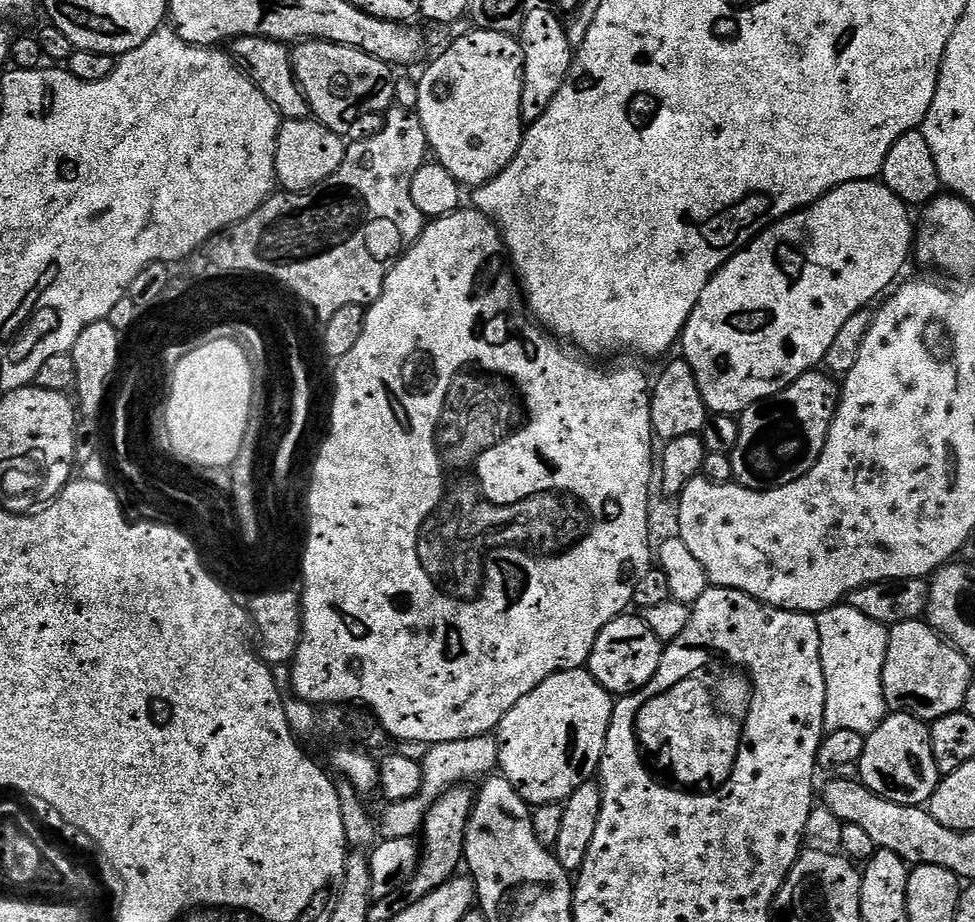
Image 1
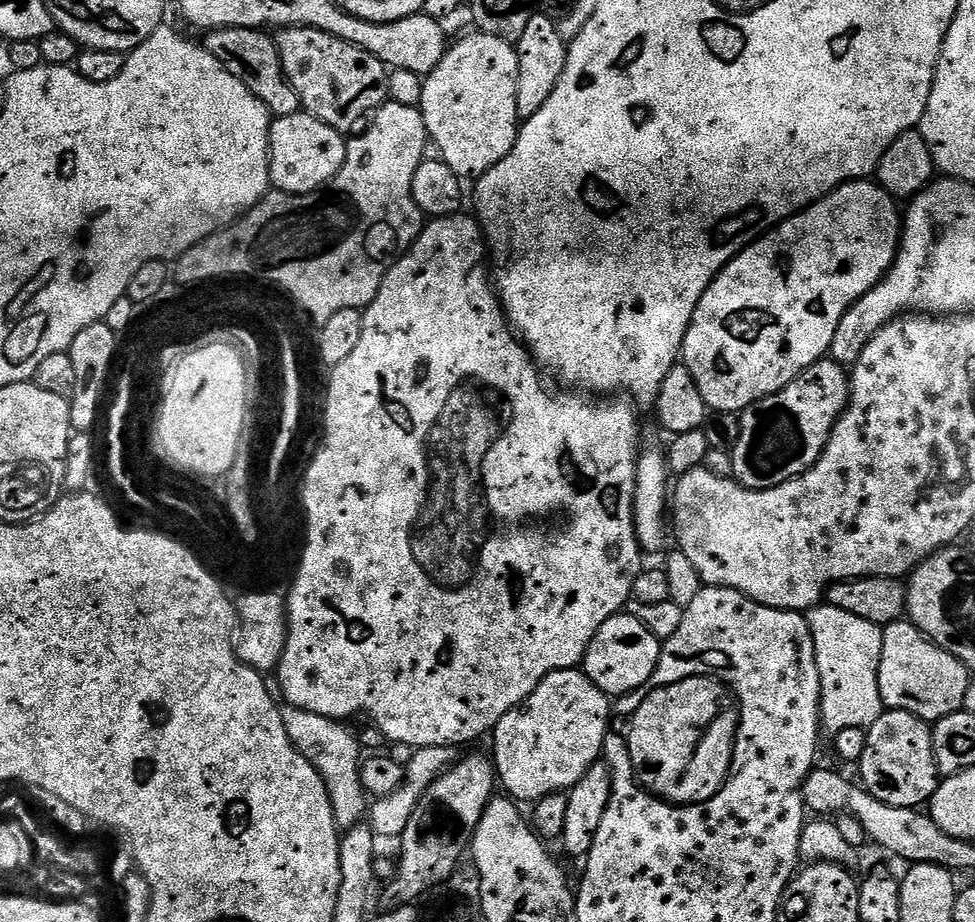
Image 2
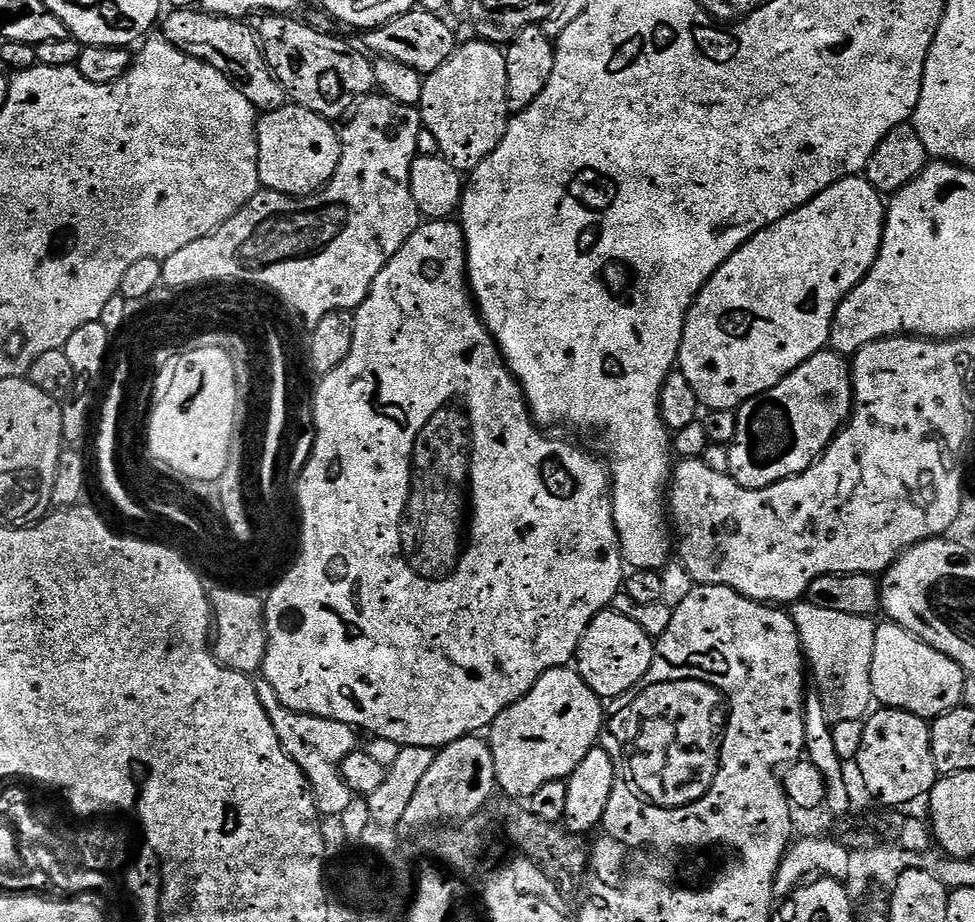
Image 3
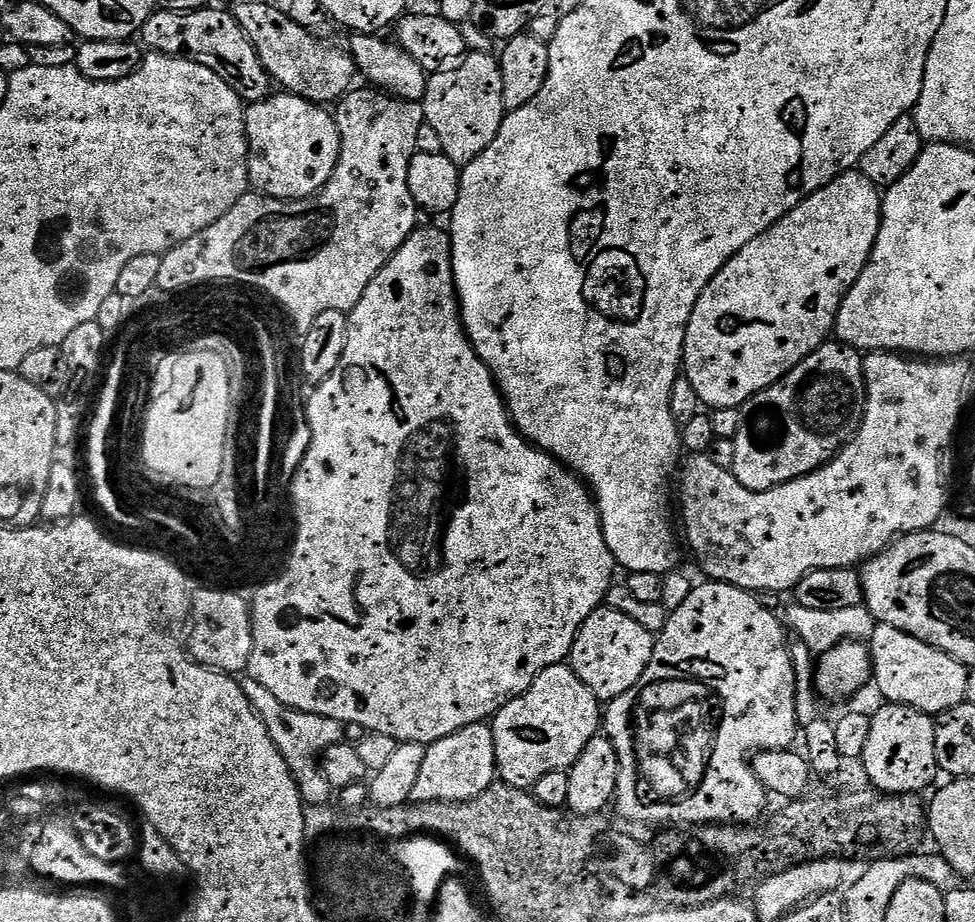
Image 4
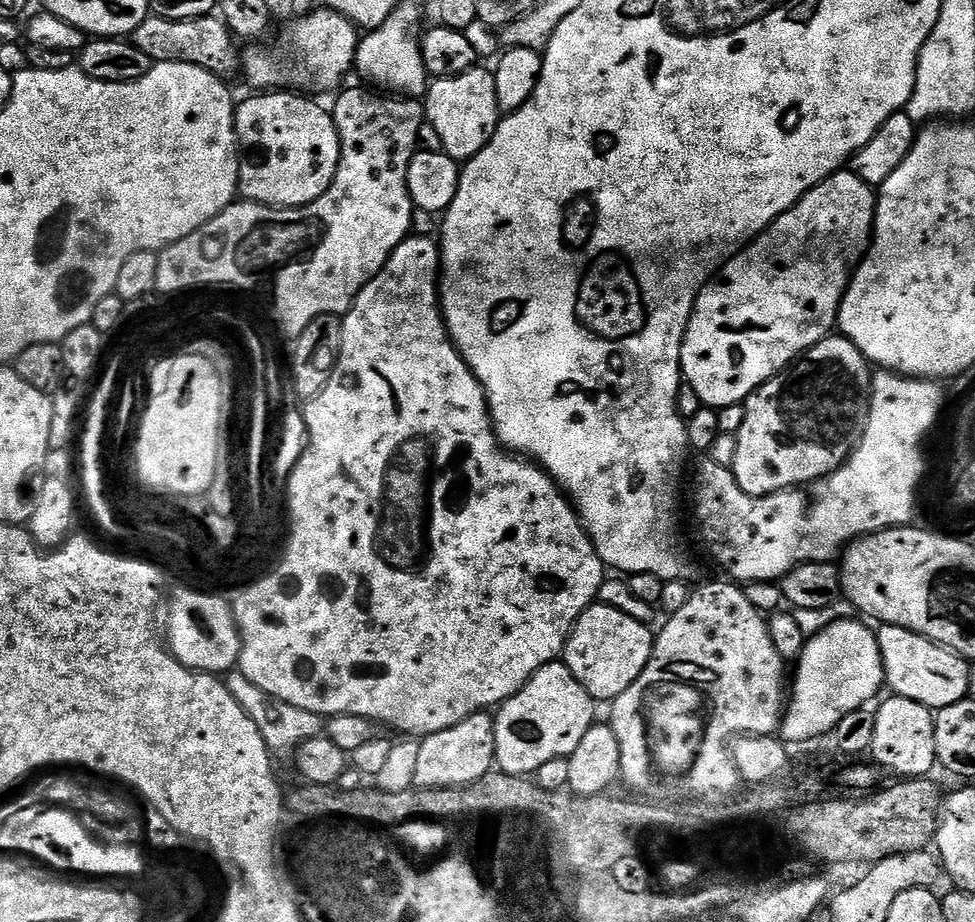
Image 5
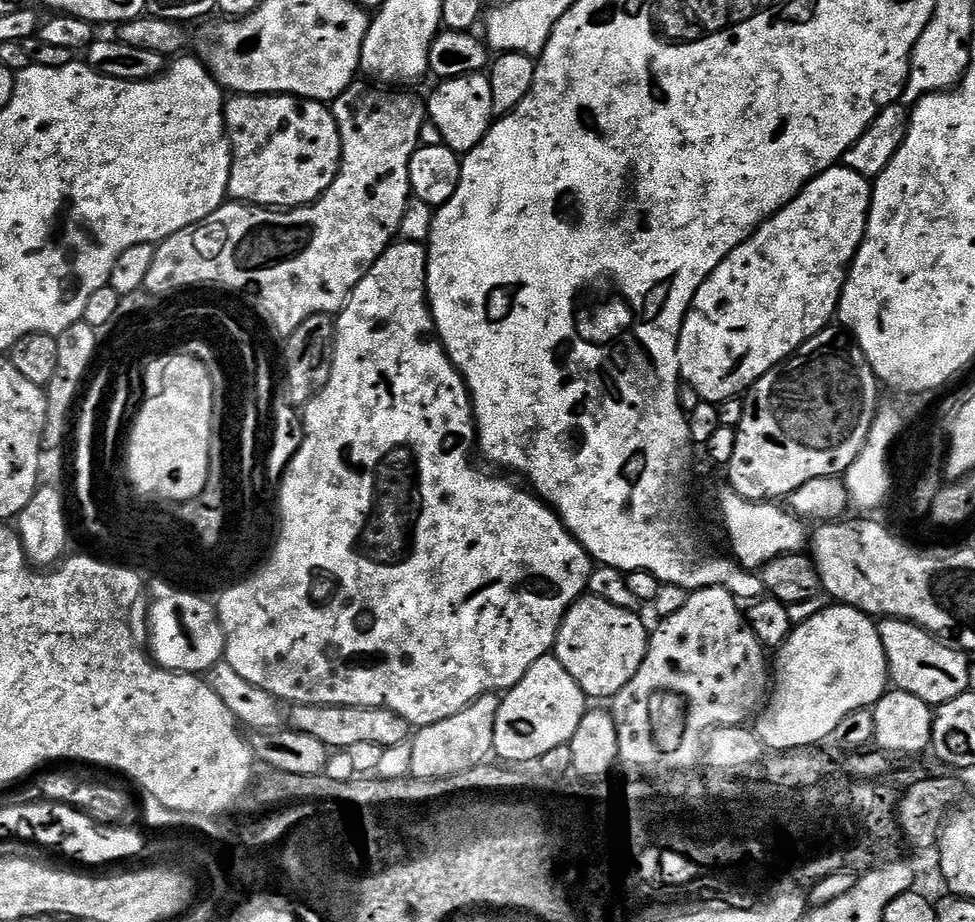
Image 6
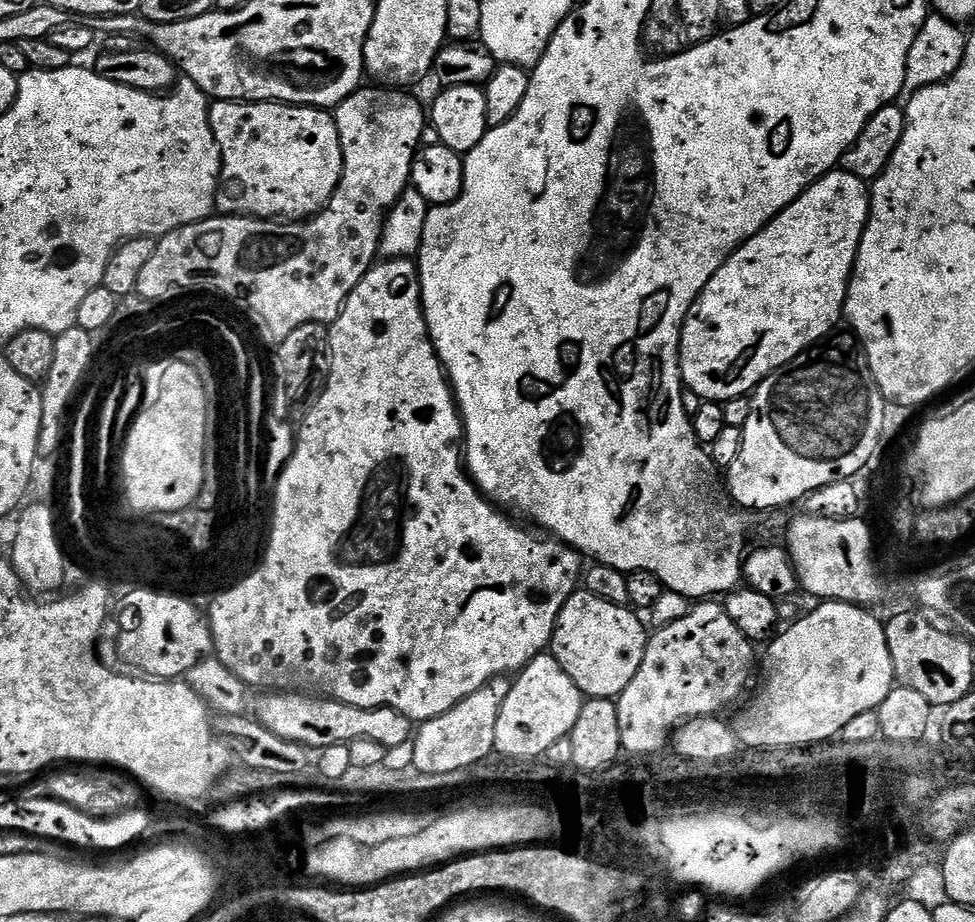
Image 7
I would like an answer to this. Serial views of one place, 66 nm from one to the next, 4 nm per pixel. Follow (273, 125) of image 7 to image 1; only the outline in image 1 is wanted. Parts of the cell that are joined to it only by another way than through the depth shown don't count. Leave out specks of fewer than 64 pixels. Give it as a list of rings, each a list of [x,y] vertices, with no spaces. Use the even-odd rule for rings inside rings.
[[[315,118],[284,120],[276,147],[276,178],[279,187],[286,192],[309,192],[316,188],[323,180],[330,178],[330,174],[340,169],[345,147],[345,137]]]

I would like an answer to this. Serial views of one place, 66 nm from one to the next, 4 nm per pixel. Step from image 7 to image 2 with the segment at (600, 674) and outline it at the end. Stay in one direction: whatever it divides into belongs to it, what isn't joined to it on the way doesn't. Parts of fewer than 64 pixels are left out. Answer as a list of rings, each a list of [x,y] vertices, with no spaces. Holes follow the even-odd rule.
[[[627,614],[611,616],[606,622],[602,622],[600,629],[594,634],[590,646],[584,655],[582,671],[585,676],[602,690],[609,698],[619,698],[638,690],[654,674],[658,666],[662,641],[654,638],[638,618]]]

